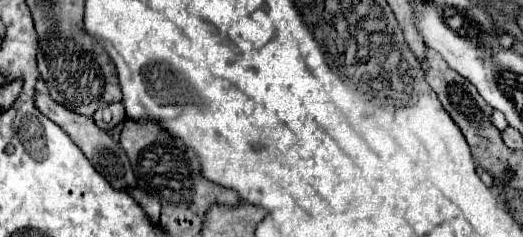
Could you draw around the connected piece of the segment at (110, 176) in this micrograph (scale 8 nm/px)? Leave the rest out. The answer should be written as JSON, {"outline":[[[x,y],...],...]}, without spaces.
{"outline":[[[35,90],[35,106],[39,108],[41,114],[45,114],[49,120],[53,120],[57,126],[61,126],[69,138],[81,148],[81,152],[87,156],[87,160],[93,164],[93,168],[105,176],[105,180],[113,186],[113,188],[133,188],[135,186],[135,176],[133,176],[133,170],[131,170],[131,164],[129,164],[129,158],[125,154],[125,150],[121,148],[119,142],[115,142],[105,130],[97,128],[97,124],[93,122],[91,116],[81,116],[81,114],[75,114],[71,110],[67,110],[65,106],[61,106],[59,102],[55,102],[49,94],[43,94],[43,92],[37,92]]]}

